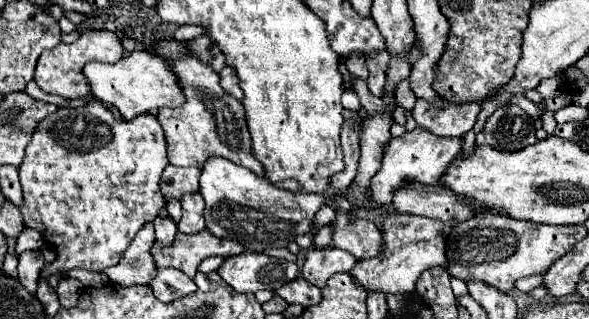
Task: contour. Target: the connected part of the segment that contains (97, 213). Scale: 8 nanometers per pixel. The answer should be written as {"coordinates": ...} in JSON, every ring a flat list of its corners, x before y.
{"coordinates":[[90,100,80,108,58,108,58,112,40,120,18,170,24,194,20,206,24,226,38,230,58,252,56,260,44,268,46,274,50,276,52,272,72,268,100,272,108,266,116,266,138,230,146,222,152,222,166,206,160,190,160,176,166,166,164,132,160,122,150,114,122,120,114,118,100,100]]}

